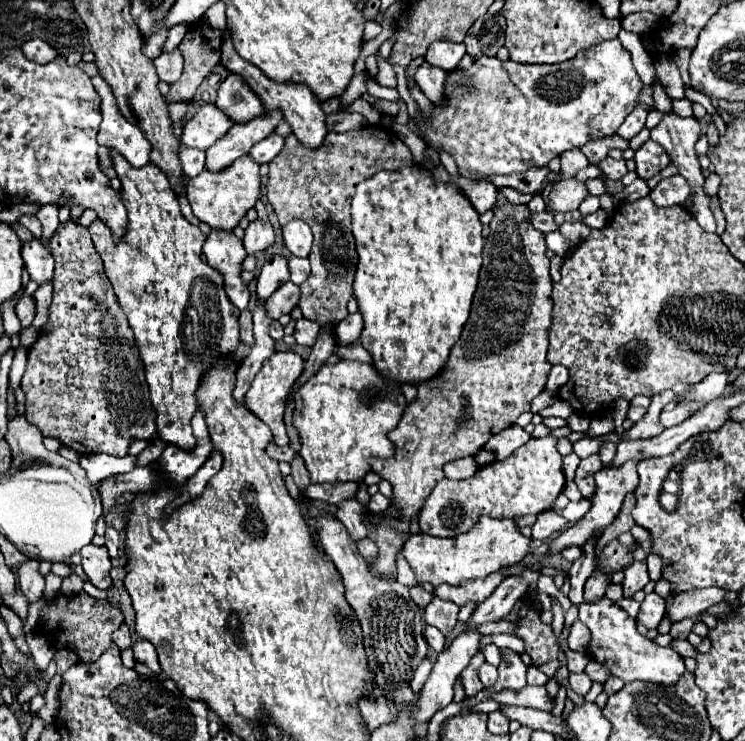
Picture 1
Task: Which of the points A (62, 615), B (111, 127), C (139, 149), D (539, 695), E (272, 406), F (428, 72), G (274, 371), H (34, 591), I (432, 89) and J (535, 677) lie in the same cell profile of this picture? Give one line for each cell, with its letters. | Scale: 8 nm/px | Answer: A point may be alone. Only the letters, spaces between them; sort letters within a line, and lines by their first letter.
A
B C
D
E G
F I
H
J

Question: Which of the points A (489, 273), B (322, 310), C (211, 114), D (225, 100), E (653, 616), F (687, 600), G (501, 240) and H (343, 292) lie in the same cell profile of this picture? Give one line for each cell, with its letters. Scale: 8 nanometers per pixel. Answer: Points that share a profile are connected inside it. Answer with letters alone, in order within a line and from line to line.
A G
B H
C
D
E
F

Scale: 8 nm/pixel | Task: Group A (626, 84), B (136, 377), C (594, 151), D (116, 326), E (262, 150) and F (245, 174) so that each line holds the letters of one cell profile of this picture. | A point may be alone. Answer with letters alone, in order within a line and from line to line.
A
B D
C
E
F

